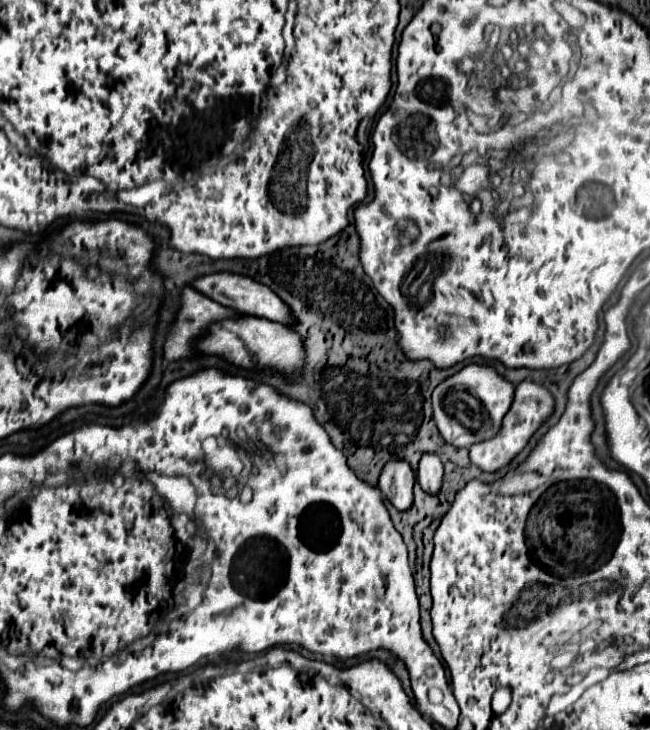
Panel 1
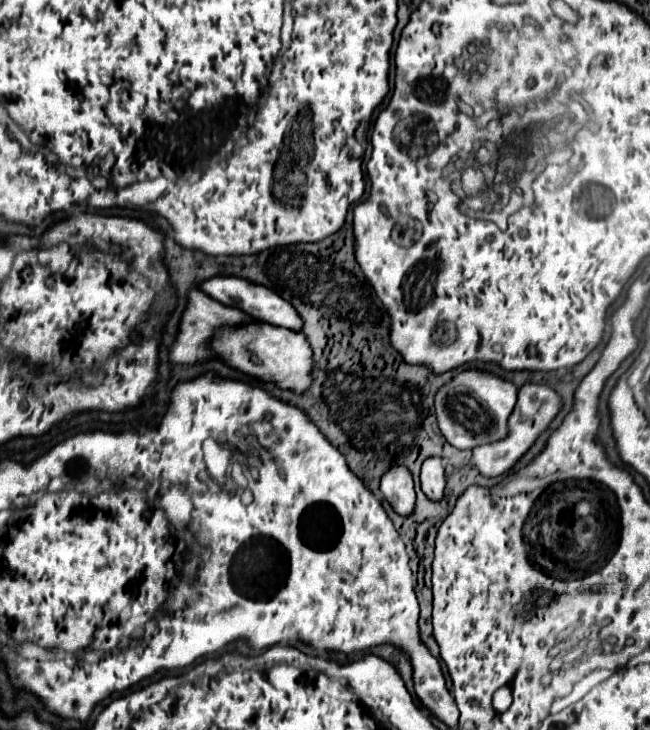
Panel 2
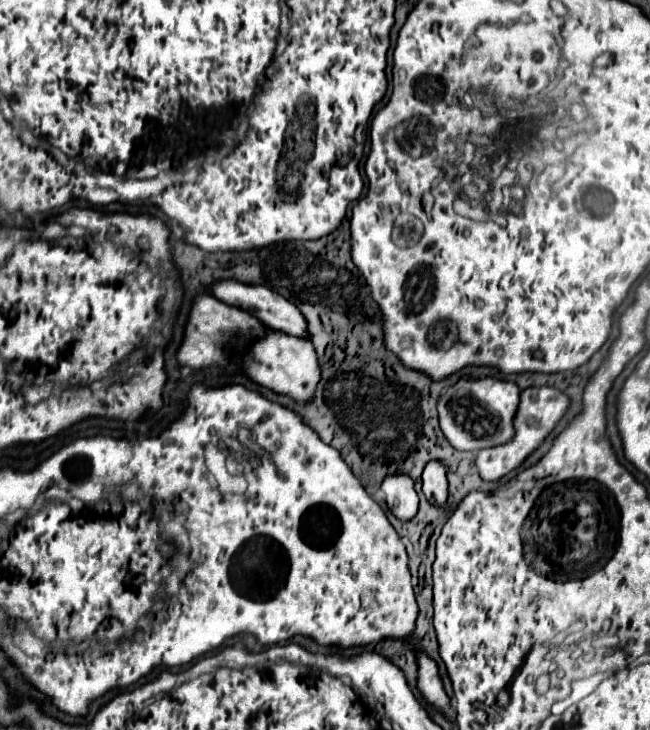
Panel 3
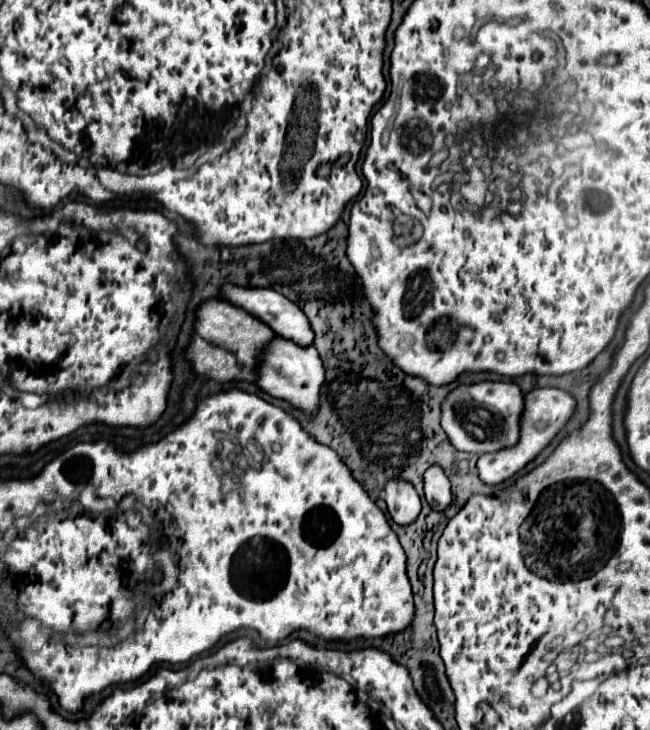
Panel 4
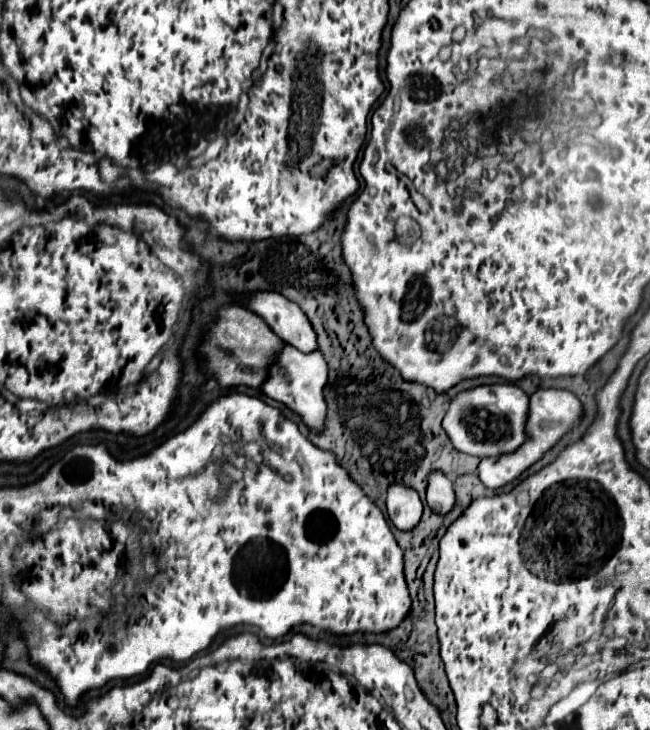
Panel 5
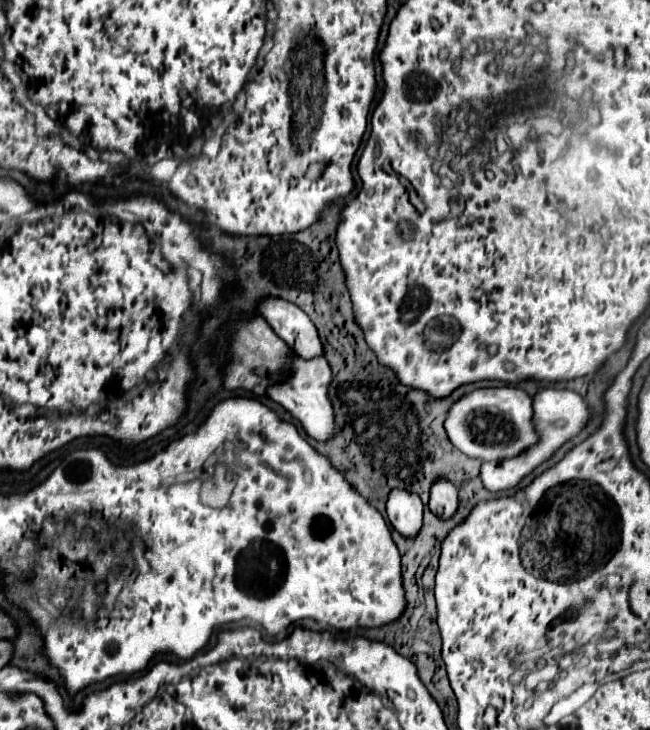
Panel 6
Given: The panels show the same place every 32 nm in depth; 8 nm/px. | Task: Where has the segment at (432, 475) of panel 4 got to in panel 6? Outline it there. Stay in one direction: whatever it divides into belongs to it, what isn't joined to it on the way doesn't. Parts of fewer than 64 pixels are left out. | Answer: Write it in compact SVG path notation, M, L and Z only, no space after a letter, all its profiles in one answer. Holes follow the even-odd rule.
M434 480L428 506L430 506L432 512L436 512L436 516L450 518L458 508L458 490L456 490L456 486L448 480Z

